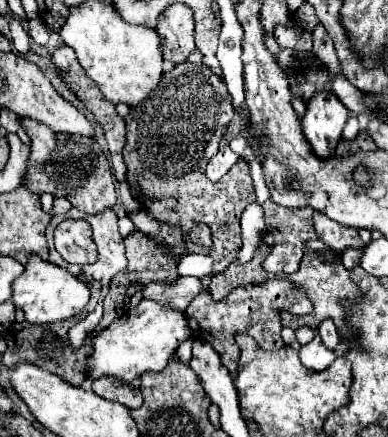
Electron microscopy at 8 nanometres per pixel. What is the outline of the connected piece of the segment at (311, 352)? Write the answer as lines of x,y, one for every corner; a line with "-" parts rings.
315,336
309,344
301,346
299,358
301,358
301,362
309,370
325,370
325,368
329,368
329,364
333,364
333,360
337,356
335,356
333,350
329,350
329,348
323,346
323,342
321,342
319,336

